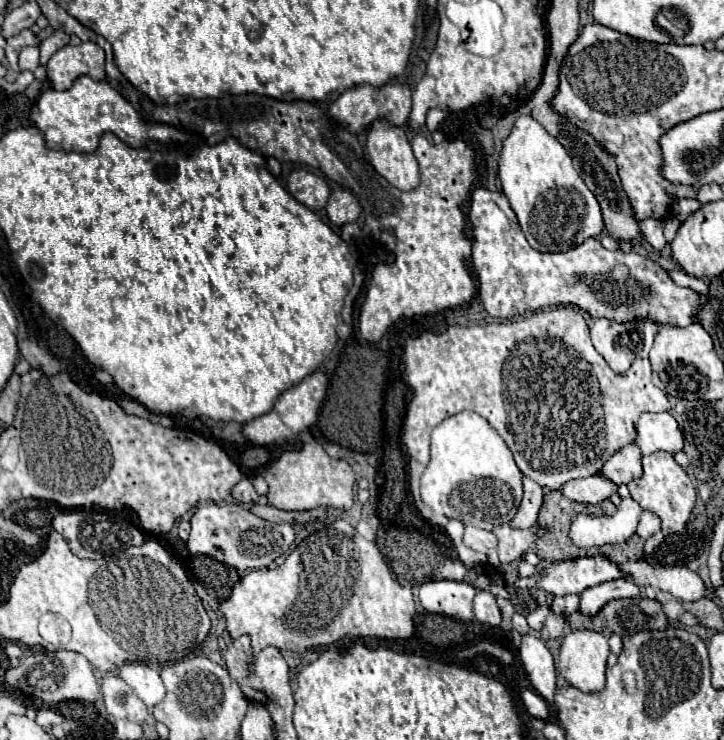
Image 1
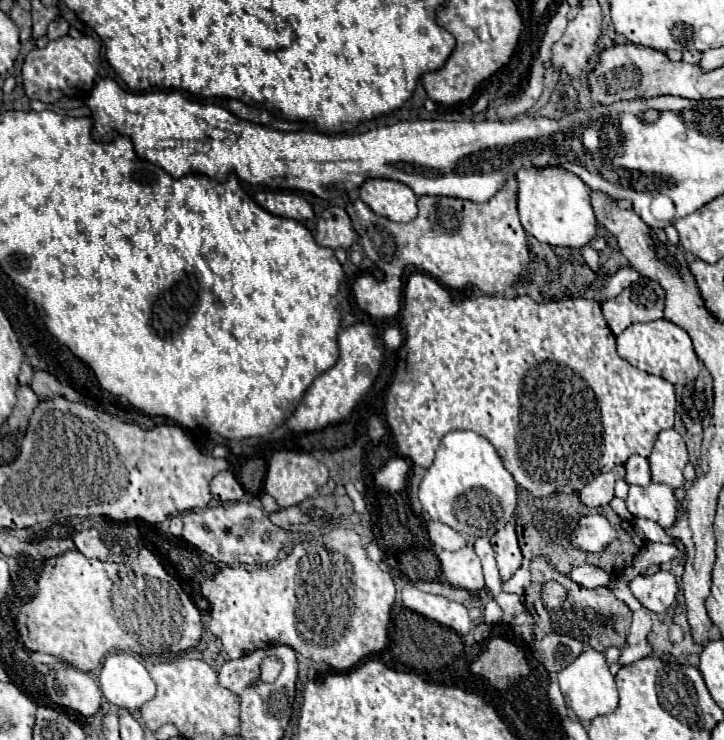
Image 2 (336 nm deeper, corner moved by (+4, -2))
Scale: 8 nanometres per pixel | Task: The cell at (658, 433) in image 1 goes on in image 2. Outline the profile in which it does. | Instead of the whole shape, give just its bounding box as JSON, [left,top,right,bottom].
[651,429,689,489]

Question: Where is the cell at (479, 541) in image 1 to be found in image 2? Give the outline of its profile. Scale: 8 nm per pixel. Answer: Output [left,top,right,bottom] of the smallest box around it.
[427,521,467,551]

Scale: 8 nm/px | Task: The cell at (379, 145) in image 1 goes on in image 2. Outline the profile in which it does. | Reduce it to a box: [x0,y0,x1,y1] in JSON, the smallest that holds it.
[359,179,417,221]

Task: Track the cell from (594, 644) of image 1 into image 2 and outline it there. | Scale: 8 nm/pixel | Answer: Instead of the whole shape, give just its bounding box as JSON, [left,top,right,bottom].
[559,649,619,721]

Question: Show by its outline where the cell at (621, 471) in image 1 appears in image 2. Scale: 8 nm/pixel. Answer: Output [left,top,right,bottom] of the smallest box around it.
[625,455,651,485]

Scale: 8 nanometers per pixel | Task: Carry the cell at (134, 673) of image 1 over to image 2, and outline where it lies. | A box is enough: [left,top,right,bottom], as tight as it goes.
[99,653,155,713]

